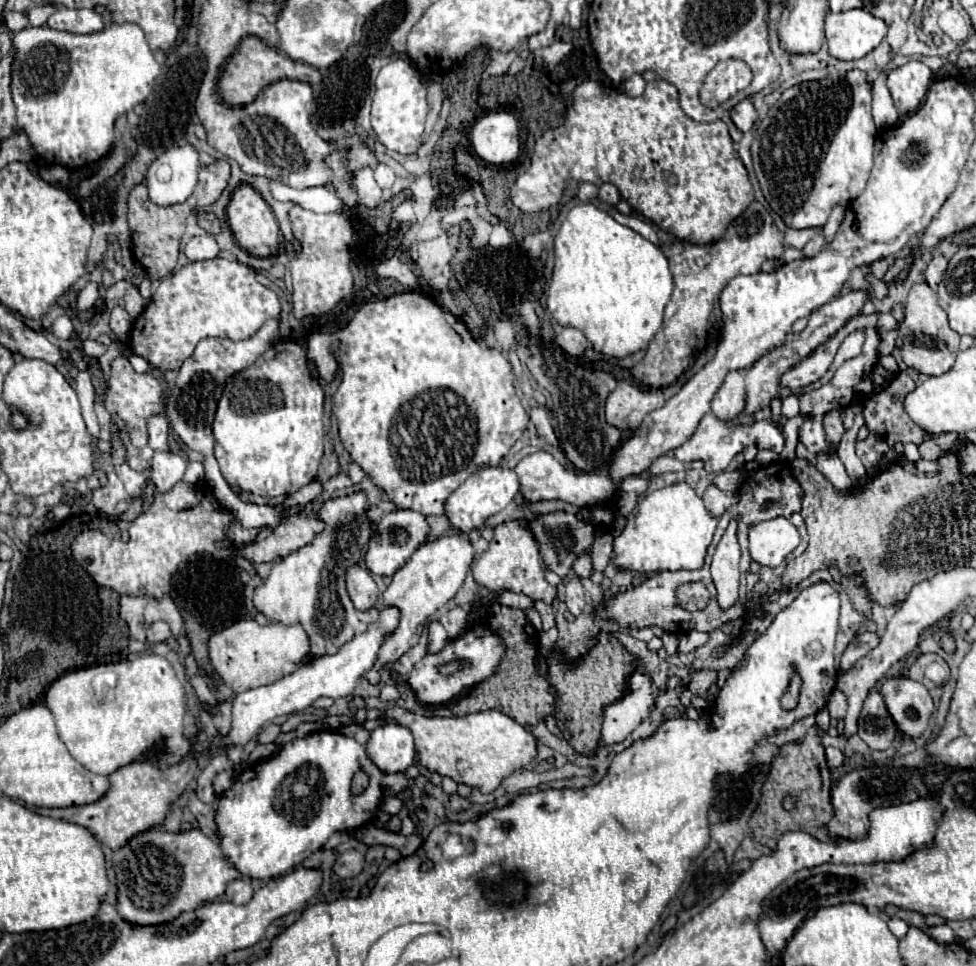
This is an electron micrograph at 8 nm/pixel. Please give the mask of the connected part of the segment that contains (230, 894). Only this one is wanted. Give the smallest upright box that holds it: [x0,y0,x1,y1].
[226,879,252,905]

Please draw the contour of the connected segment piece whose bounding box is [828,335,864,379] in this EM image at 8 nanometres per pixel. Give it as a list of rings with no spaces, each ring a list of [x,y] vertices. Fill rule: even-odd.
[[[848,335],[848,337],[844,339],[844,343],[842,343],[842,347],[838,349],[836,359],[834,359],[834,363],[832,363],[830,371],[828,371],[828,379],[834,375],[834,371],[836,371],[844,361],[856,357],[856,355],[862,351],[862,343],[864,343],[864,335]]]

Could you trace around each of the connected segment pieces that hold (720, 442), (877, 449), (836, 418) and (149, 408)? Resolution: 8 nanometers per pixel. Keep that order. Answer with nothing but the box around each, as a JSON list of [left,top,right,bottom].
[[674,413,784,473],[856,369,926,485],[824,411,842,443],[104,357,164,447]]

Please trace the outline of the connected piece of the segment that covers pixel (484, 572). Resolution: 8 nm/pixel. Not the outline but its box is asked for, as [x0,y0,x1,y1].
[472,521,556,605]

